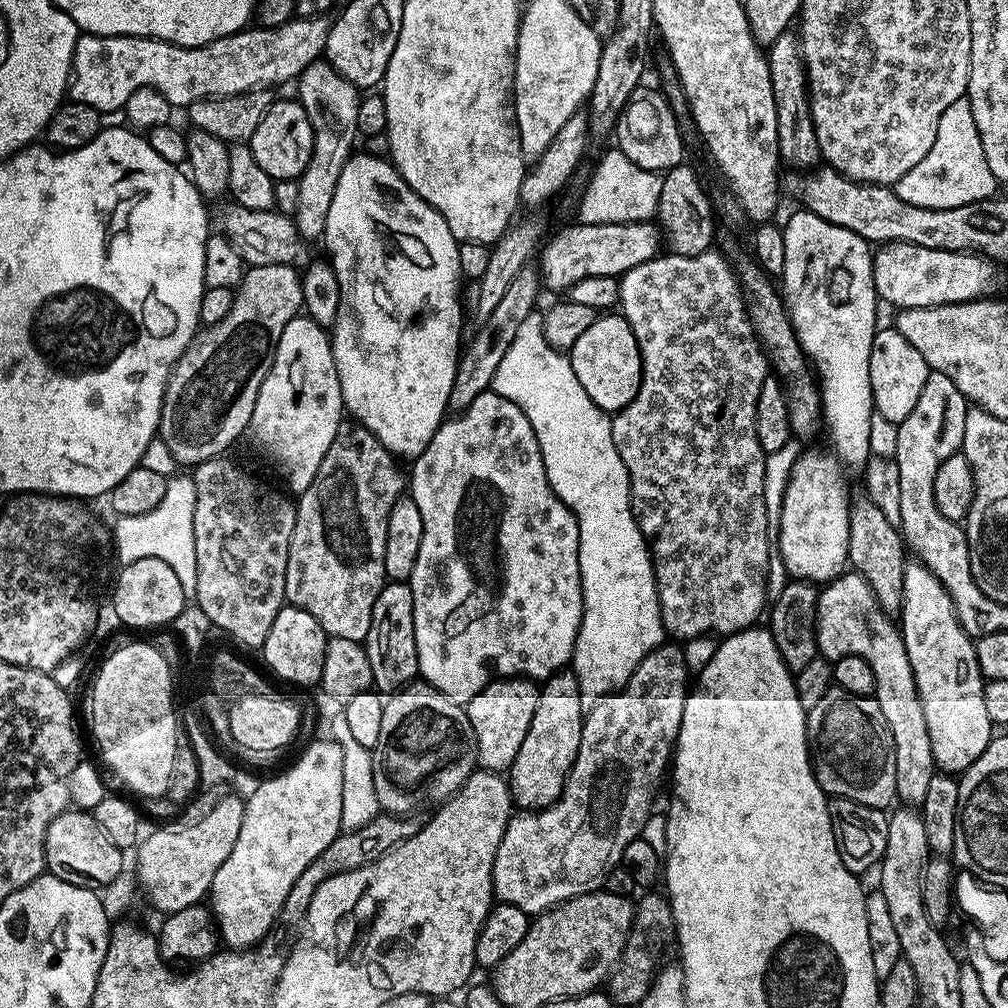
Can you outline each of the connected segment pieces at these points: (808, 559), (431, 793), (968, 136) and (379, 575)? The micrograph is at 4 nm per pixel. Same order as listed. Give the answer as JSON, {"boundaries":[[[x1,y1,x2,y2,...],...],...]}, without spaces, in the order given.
{"boundaries":[[[801,451,800,456,794,462,794,470,788,479,786,494,782,498,778,531,780,531,780,533,778,533,777,536,775,533,774,544,775,547,776,544,780,547,778,558,784,563,784,571,789,577,797,580,807,580,809,582,827,582,829,580,835,580,837,576,845,571,846,565,848,564,848,539,850,538,850,495,848,496,848,484,844,481,844,472,840,469,840,464,834,457,827,456,824,452]],[[417,678,384,701,382,727,378,733,378,746,371,749,374,766,374,794,378,794,381,809,389,816,410,816,419,808,435,809,450,799,477,771,474,726,470,726,467,711,442,694,433,684]],[[965,98,958,102,950,102,946,110,942,110,942,118,938,118,938,135,934,138,934,146,914,170,910,170,894,186,898,198,902,202,910,202,910,206,929,208,930,210,946,210,954,206,966,206,970,202,986,200,997,195,998,181,990,174,990,165,986,163,986,153,982,151,982,138,978,138,978,126,974,126,974,110]],[[341,422,318,475,305,492,299,493,296,504,294,534,290,538,290,550,286,562,285,601,291,607,314,614,329,637,350,638,364,641,370,630,370,614,374,614,374,598,386,583,386,522,394,502,400,499,406,488,406,476,400,473,397,457,378,442,370,430,355,422]]]}

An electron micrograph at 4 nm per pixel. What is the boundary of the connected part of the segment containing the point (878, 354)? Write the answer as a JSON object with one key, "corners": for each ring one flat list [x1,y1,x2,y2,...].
{"corners":[[895,326,881,327,870,350,870,390,874,412,886,418,887,422,901,424,910,410,914,410,922,394,922,386,926,386,929,371,926,358,922,358,906,338,902,338]]}

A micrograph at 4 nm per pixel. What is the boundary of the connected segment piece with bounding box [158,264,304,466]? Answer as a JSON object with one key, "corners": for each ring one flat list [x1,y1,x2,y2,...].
{"corners":[[290,264,249,267,235,289,236,297,234,306,230,306,230,314,226,314,222,322,197,331,182,358,178,358,164,391,158,436,182,463,195,466,202,460,219,457,227,453,224,451,240,435,243,437,247,433,258,390,262,390,262,382,266,382,266,374,270,374,270,366,274,366,274,354,278,350,282,330,286,330,304,303,300,277,301,273]]}

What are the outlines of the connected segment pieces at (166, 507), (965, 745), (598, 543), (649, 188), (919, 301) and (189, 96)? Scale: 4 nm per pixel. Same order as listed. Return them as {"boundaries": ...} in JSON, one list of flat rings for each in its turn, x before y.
{"boundaries":[[[191,475,172,476,166,486,166,494,162,494,162,502,154,506,154,510,146,510,146,514,130,514,116,516,116,529,112,536,116,539,116,556,121,565,138,562,138,558,162,558,178,582,182,584,185,597,192,598,196,594,197,566,194,554,194,498,196,487]],[[925,564,904,565,898,627,910,658,936,767,944,774,962,774,986,750,994,735,992,719,986,714,986,678,978,666,973,637,962,630,946,586]],[[540,310,532,312,530,318,526,318,526,322,522,322,522,326,518,326,518,334,514,337,510,350,506,350,506,358,502,358,502,363,498,365,498,374,494,374,491,391,498,393,502,398,510,398,510,402,514,402,520,407,522,414,526,414,526,418,530,418,530,426,534,426,534,434,538,438,538,446,542,450,542,462,546,470,546,478,550,482,554,494,572,511,574,518,578,522,578,538,580,539,578,542,578,562,580,563,580,585,582,586,584,609,582,610,580,629,576,635,576,645,572,651,570,671,576,676,576,681,578,682,580,703,585,706,591,706,600,697,620,691,624,683,630,678,630,674,634,674,634,670,642,662,642,658,646,658,646,654,653,652,655,648,660,647,666,640,664,623,662,622,662,614,660,613,656,575,654,574,654,566,652,565,652,554,648,550,648,544,644,541,642,530,632,513,632,495,630,494,628,471,618,454,618,446,614,446,612,416,609,413,603,412,590,398,590,394,586,394,586,390,582,390,582,382,578,382,578,374,574,374,574,366,571,359,561,349,555,348,546,340,546,334,544,333,544,312]],[[611,151,605,154,584,188,580,198,579,223,633,224,651,221,656,215,658,194,662,194,661,173,642,170,642,166,630,162,626,154]],[[895,240,881,244,872,258,872,277,876,295,881,301,893,304,893,309,914,306,961,304,967,300,988,298,1000,284,997,261,975,252,930,250,930,246,914,246,914,242]],[[319,16,318,18,310,18,302,20,293,18,287,20,282,26,277,28,262,28,259,26,249,26,242,32,236,32,232,36,226,38,218,38,209,44,203,44,197,48,179,48,177,44,171,44,165,40,153,40,151,36,89,36,80,34,76,37,76,45,74,46,74,58,72,59,72,74,70,77,70,96,73,101,89,104,98,109,98,111,106,112,123,108,126,98,130,98,130,94,134,94,134,90,139,88,153,88,164,95,174,106,187,106,198,102,215,98,217,96,237,96,243,92,255,92,260,89,268,90,273,86,271,84,284,84,287,80,295,81,306,70,306,66,310,66,315,60,321,59,325,55,328,47,328,32,332,29,332,20,328,16]]]}

